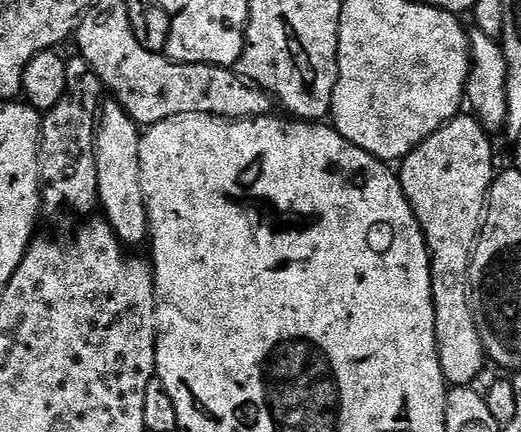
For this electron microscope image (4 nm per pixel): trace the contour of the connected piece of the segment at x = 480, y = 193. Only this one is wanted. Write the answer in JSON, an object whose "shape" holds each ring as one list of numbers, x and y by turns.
{"shape":[[459,114,450,120,440,130,436,130,420,146,416,146,401,161,400,179,402,181,402,192,406,200,414,210,419,221,430,226,439,220,439,225,459,224,467,228,470,234,477,233,480,228,480,221,484,216,486,207,486,195,490,192,490,185,494,183,496,167,494,168,494,148,490,145,487,131,478,123,477,119,470,114]]}

